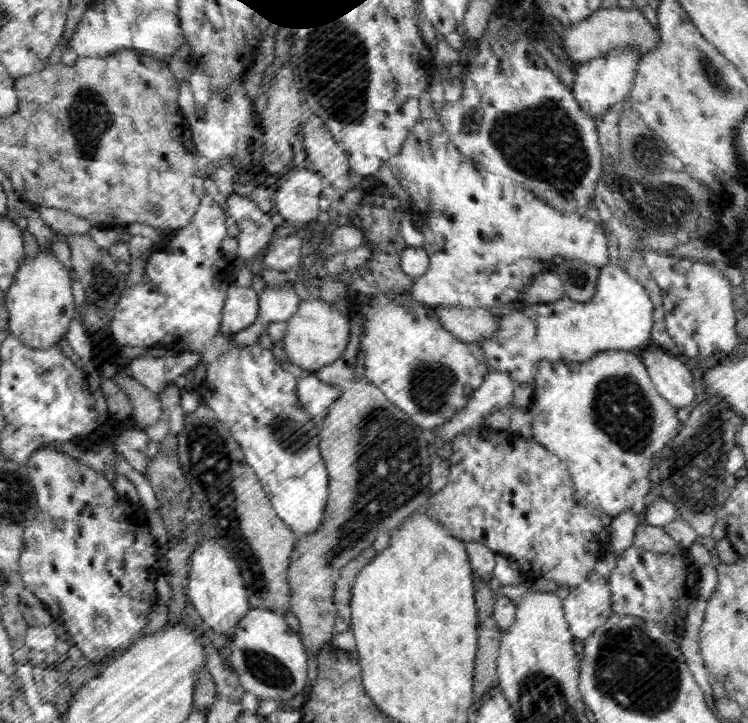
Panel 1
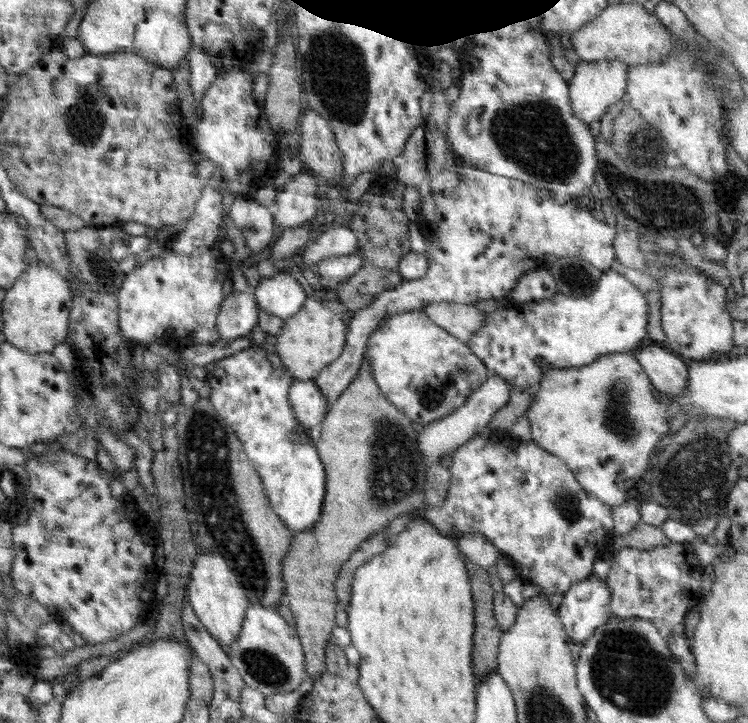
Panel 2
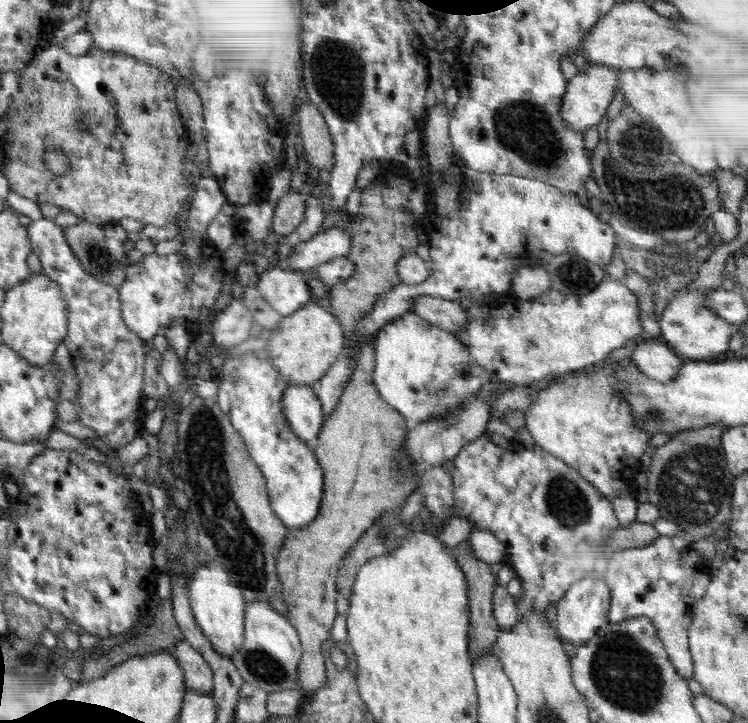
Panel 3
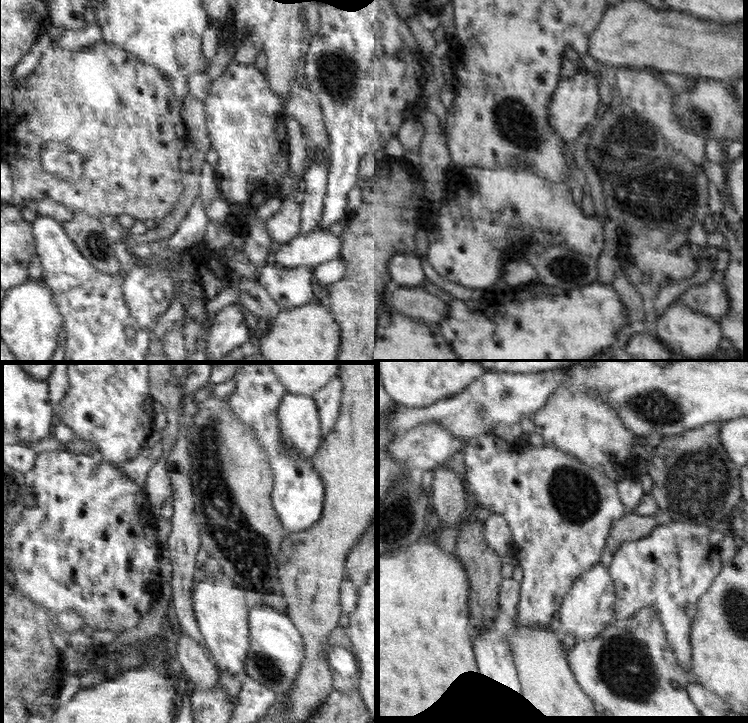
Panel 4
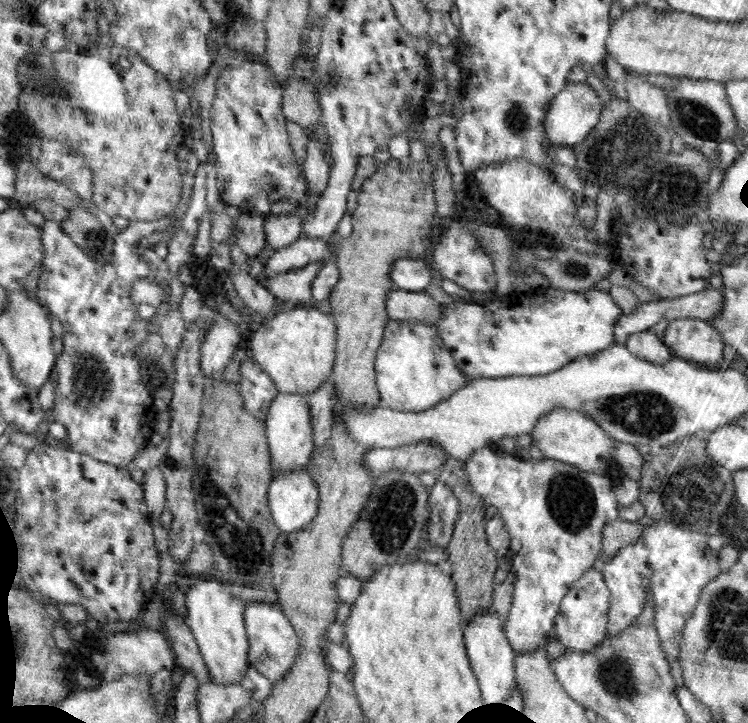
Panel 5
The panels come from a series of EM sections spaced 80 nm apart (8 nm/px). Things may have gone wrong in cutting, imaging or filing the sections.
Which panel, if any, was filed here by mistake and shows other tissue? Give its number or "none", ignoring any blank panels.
none

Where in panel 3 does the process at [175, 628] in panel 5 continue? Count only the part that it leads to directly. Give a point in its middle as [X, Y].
[199, 675]

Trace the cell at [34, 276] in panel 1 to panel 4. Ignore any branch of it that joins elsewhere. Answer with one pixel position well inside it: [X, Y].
[29, 320]

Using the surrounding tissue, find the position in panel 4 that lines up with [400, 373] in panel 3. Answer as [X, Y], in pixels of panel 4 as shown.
[405, 366]

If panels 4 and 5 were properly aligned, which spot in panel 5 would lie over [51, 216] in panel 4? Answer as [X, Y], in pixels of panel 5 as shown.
[51, 218]

